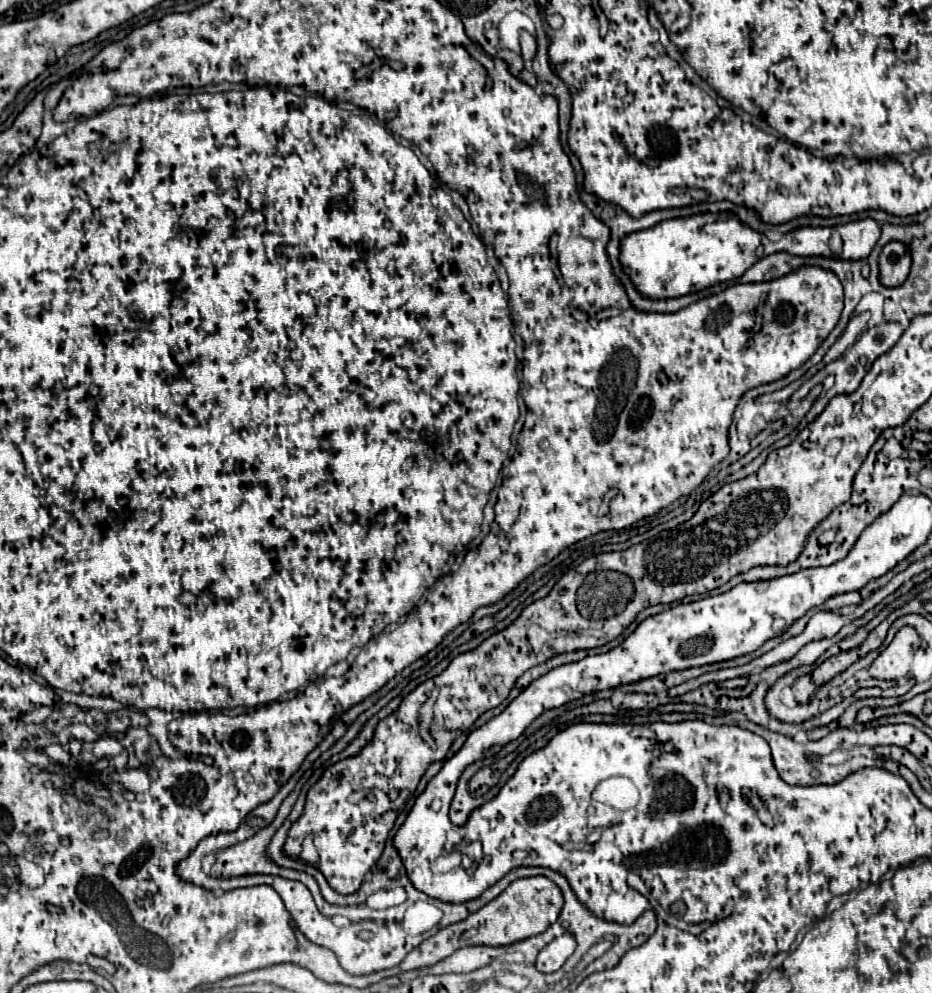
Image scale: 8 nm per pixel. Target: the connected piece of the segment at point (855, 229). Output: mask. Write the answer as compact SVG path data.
M870 217L862 221L850 221L846 225L838 225L838 231L844 241L844 249L840 257L852 261L868 257L880 237L880 225Z

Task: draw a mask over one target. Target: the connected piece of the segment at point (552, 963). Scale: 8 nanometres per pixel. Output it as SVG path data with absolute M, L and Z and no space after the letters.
M565 933L562 937L554 939L550 945L546 945L536 959L536 969L542 973L552 973L564 965L576 948L576 941L573 935Z

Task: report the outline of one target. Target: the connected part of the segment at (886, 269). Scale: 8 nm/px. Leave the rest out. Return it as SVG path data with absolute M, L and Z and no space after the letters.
M890 241L880 255L880 283L884 287L898 287L906 281L912 265L910 247L902 241Z

